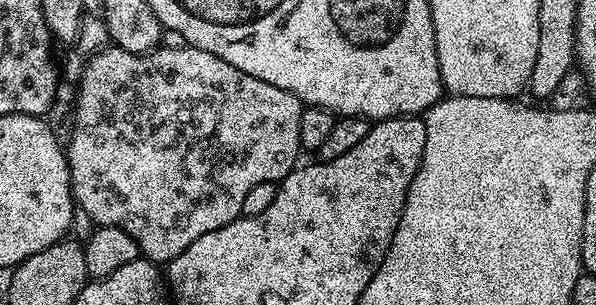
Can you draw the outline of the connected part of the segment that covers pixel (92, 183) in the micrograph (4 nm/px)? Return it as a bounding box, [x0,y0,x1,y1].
[66,44,304,263]

